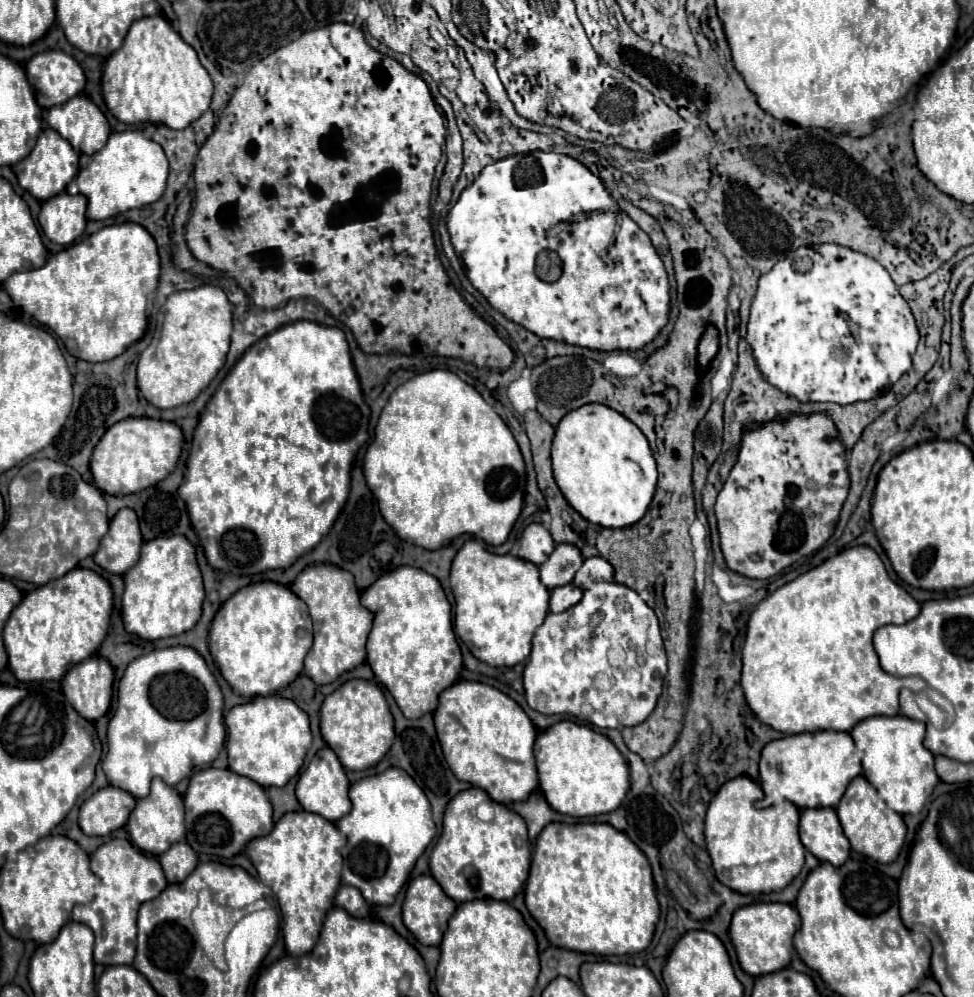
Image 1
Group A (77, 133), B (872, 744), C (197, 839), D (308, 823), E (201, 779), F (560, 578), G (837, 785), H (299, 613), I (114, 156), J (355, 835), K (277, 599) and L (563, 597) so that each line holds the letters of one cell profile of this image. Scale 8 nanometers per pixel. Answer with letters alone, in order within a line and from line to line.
A
B
C E
D
F
G
H K
I
J
L

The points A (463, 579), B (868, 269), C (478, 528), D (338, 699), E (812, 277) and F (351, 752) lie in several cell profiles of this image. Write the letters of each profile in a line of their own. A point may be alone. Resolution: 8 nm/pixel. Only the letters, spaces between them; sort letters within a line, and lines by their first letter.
A
B E
C
D F

